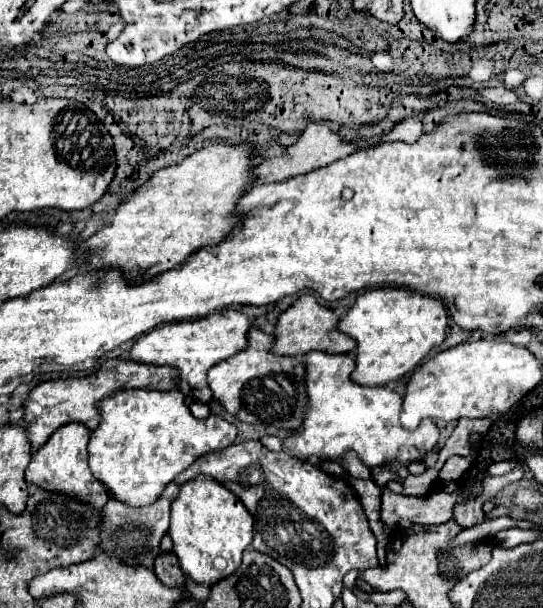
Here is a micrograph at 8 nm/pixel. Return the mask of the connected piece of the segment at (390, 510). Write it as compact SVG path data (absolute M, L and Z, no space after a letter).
M383 490L381 496L381 522L389 528L409 528L411 524L443 524L451 520L453 506L465 500L459 494L435 490L429 496L403 496Z

